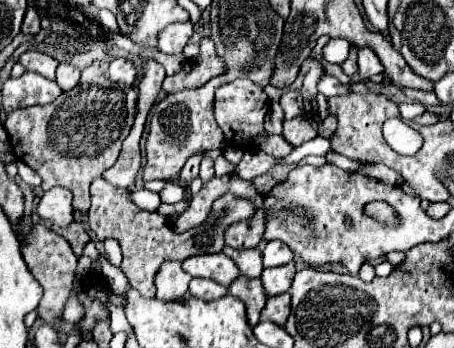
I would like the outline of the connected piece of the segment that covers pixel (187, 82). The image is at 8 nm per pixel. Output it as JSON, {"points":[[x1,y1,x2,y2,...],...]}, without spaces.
{"points":[[203,38,201,46,199,46,201,52,195,58,187,60,177,74,167,76,163,80,163,92,165,94,181,92,181,90,187,90,187,88,199,88,207,80,225,72,223,60,219,60,217,52,215,52,215,56,211,52,207,52,207,46,213,46,211,38]]}

